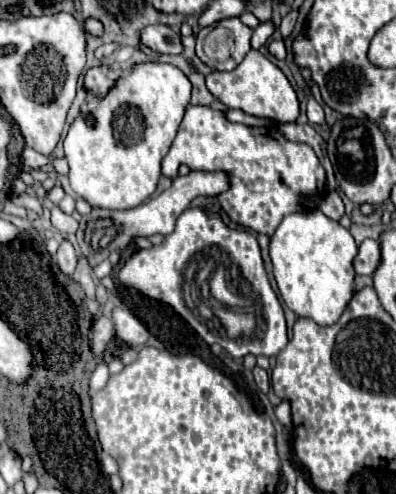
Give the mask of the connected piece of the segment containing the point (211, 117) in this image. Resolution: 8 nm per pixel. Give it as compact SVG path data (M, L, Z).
M188 106L184 120L180 124L178 136L162 162L162 174L176 176L180 164L185 164L190 170L204 170L204 172L224 172L228 176L228 190L218 194L218 204L228 214L234 224L240 224L248 230L258 234L272 236L276 226L282 222L286 214L302 212L304 200L308 198L322 198L326 194L326 172L316 158L314 150L308 144L296 144L286 140L278 130L272 128L250 128L244 124L234 124L226 118L224 112L214 110L210 106Z

